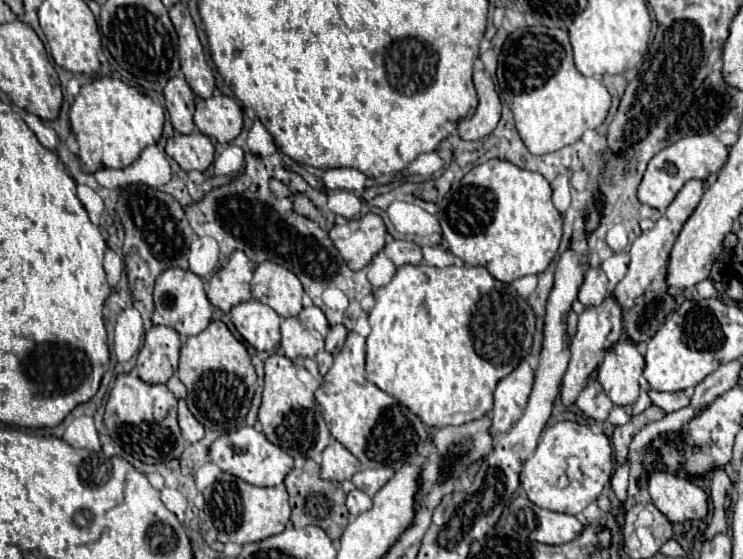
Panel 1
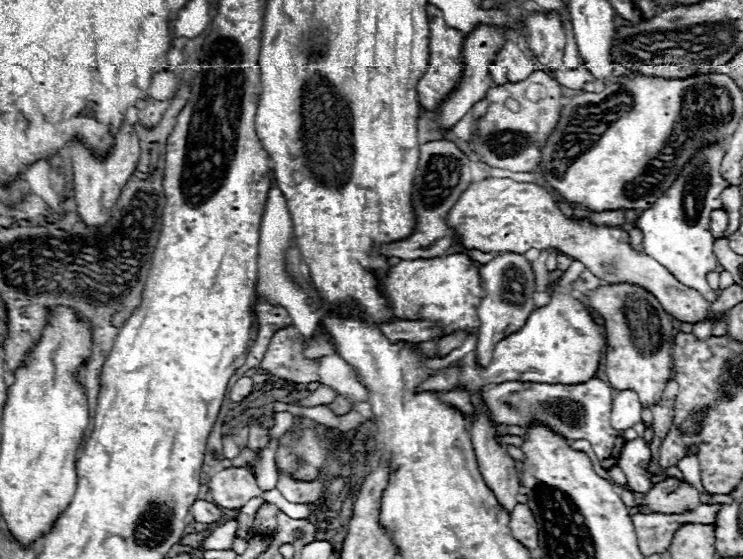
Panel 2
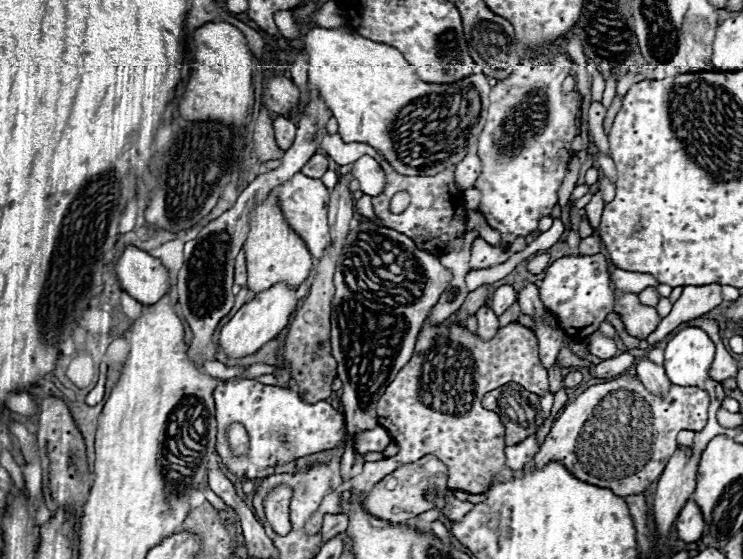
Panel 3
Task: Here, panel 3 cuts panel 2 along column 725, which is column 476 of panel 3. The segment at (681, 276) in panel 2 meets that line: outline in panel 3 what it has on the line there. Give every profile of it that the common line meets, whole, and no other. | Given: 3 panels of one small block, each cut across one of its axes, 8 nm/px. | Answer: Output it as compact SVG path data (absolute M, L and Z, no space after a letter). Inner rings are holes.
M558 48L556 54L550 54L548 58L524 60L508 78L498 80L498 84L490 92L488 120L478 140L478 158L482 162L482 172L472 188L480 190L482 194L478 210L486 216L488 224L500 232L502 242L494 244L498 248L508 248L504 246L504 242L510 244L518 236L528 236L530 232L534 232L538 228L540 218L550 216L552 208L558 204L558 188L566 176L566 166L574 154L570 144L576 136L576 118L580 110L578 92L562 92L562 82L572 70L572 60L564 54L562 48Z

